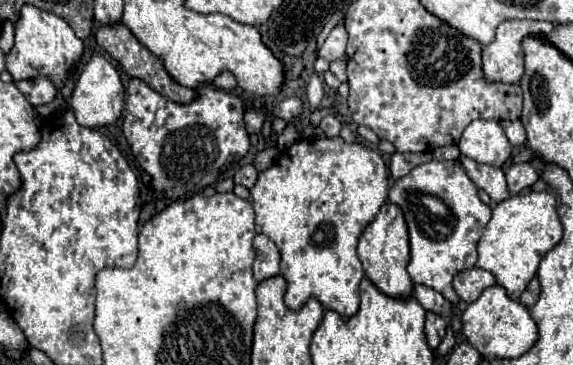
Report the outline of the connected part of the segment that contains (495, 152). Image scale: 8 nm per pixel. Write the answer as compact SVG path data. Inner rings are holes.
M486 119L472 121L464 129L458 147L464 157L492 167L502 167L512 155L512 145L508 143L502 125Z

